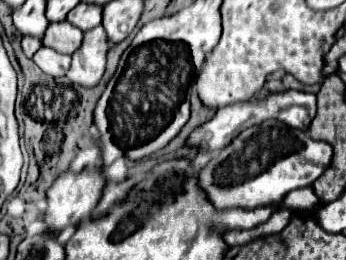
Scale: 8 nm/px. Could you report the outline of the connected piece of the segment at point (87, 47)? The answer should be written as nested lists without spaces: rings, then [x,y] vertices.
[[[102,25],[84,33],[84,41],[80,49],[72,55],[72,65],[66,77],[82,87],[96,87],[96,83],[104,75],[108,49],[110,49],[110,41]]]

